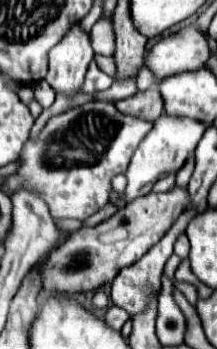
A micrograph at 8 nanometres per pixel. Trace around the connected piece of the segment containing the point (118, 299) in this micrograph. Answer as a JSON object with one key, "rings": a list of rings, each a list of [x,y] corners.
{"rings":[[[187,212],[181,214],[179,220],[169,228],[169,232],[167,232],[155,246],[144,254],[140,260],[137,260],[135,264],[123,268],[123,270],[115,276],[115,280],[111,282],[111,300],[113,300],[115,306],[127,310],[127,312],[133,316],[133,314],[137,314],[139,310],[143,310],[143,302],[147,302],[149,286],[151,286],[151,290],[157,290],[157,292],[159,292],[159,286],[161,286],[161,284],[159,284],[159,278],[161,278],[161,274],[163,274],[165,262],[167,262],[169,256],[173,254],[173,244],[175,244],[175,240],[177,240],[177,236],[185,232],[185,228],[187,228],[187,224],[189,224],[191,218],[193,218],[193,216],[187,214]]]}

